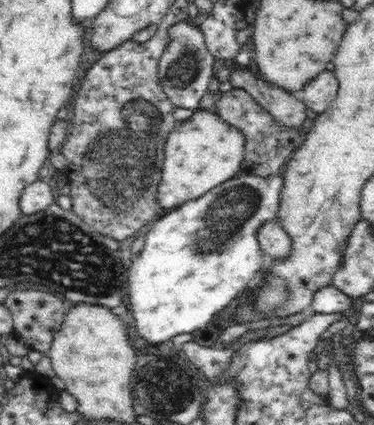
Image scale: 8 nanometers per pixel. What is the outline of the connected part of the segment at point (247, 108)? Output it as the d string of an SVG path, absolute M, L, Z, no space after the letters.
M233 88L218 94L214 110L225 124L237 128L244 136L245 150L247 150L245 166L243 166L244 175L259 177L280 175L279 170L281 166L285 166L285 160L288 160L304 141L305 136L299 128L289 128L279 124L267 109L257 104L253 97L242 88Z

